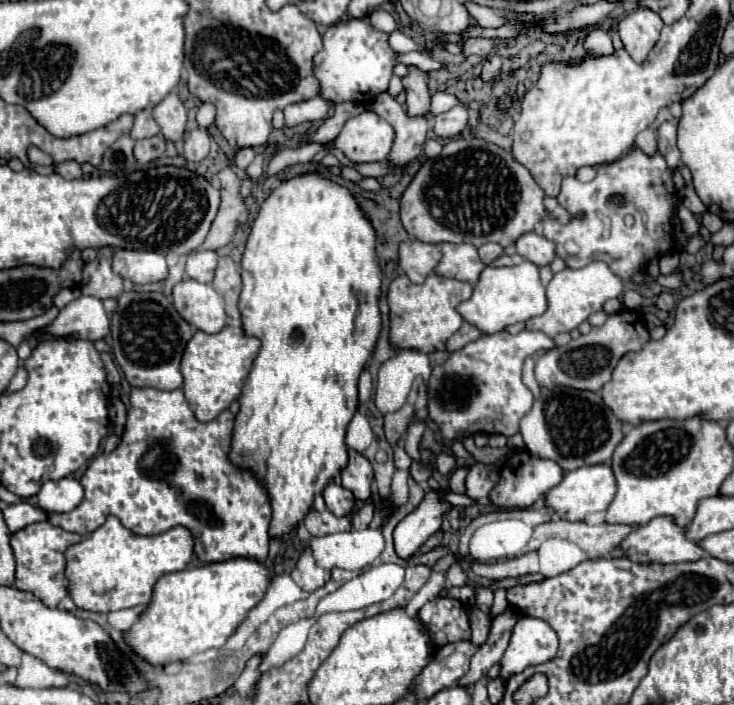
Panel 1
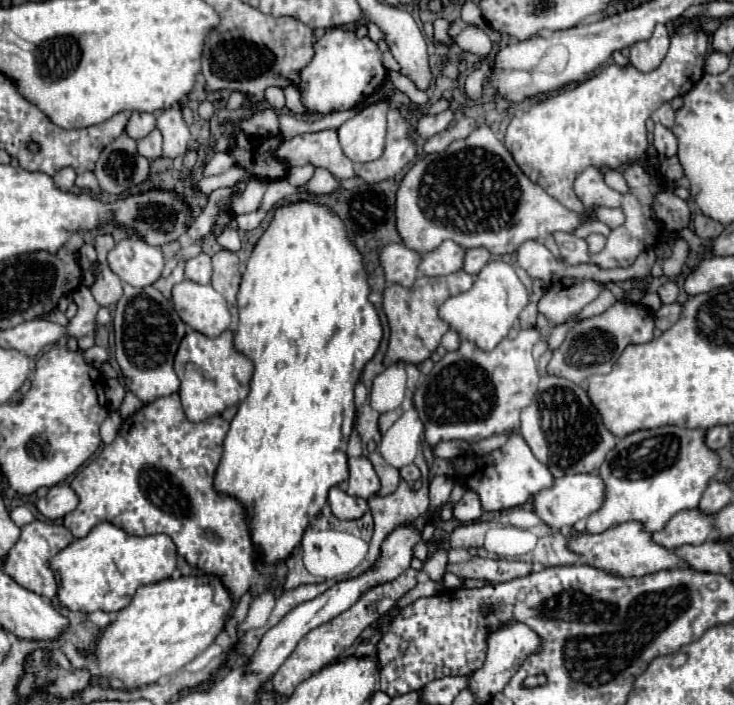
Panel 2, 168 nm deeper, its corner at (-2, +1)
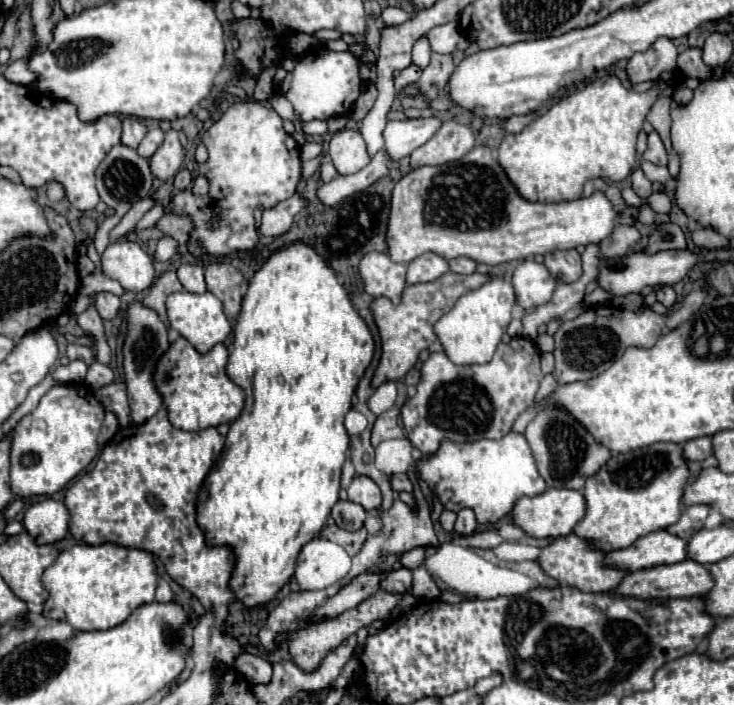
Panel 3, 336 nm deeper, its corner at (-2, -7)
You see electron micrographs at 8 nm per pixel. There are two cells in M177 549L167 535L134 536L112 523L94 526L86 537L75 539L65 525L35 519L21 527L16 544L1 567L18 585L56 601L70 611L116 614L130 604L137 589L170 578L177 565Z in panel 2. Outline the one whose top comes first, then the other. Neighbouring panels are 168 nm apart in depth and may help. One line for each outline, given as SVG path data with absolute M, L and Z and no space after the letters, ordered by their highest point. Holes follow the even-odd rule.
M35 519L30 524L21 527L20 537L6 554L1 567L7 575L10 575L24 589L33 591L49 601L54 601L59 584L57 576L50 570L50 558L70 545L74 540L75 537L65 525L54 523L52 520L41 521L40 519Z
M102 522L94 526L86 537L75 539L50 558L50 570L57 576L59 584L55 601L61 607L82 614L90 614L93 611L116 614L130 604L137 589L170 578L176 570L177 557L179 556L174 542L167 535L134 536L112 523Z

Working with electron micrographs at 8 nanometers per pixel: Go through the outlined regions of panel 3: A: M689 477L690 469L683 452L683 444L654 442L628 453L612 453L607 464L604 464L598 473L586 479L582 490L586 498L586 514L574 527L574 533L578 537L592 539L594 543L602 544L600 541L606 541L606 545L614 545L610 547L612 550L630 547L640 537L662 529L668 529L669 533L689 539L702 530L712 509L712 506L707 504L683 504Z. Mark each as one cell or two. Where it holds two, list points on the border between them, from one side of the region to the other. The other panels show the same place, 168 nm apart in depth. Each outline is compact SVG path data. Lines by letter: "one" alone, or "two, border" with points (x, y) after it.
A: two, border (684, 505), (681, 508), (679, 518), (667, 528)

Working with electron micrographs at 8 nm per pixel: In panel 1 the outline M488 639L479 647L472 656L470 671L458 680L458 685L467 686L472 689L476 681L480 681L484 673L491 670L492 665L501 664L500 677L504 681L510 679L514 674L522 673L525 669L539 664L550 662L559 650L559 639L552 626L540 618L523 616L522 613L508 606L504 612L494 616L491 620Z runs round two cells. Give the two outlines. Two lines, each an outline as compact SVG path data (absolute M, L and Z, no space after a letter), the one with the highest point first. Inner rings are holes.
M508 606L504 612L494 616L491 620L488 639L479 647L479 650L472 656L470 671L458 680L458 685L467 686L472 689L476 681L480 681L484 673L491 670L492 665L501 662L501 658L508 648L512 629L523 618L523 614Z
M523 616L512 629L508 648L499 662L500 677L506 681L527 668L550 662L559 650L559 641L548 622Z

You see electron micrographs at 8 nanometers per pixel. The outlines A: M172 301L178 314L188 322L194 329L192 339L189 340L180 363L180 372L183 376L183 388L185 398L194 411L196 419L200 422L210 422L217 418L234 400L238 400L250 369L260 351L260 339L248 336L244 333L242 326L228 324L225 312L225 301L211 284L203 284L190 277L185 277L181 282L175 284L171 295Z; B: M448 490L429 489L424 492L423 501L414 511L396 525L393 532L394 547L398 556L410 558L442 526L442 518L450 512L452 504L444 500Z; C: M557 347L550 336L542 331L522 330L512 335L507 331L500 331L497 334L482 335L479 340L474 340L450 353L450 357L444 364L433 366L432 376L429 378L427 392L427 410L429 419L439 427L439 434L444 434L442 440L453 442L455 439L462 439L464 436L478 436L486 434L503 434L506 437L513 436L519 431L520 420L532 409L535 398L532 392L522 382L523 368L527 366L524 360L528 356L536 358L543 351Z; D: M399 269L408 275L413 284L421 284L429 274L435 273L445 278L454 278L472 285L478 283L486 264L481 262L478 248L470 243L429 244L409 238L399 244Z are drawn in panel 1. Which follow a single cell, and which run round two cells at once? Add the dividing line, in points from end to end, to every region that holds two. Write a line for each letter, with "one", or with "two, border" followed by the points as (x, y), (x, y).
A: two, border (227, 323), (216, 333), (207, 333), (199, 329), (194, 331)
B: one
C: one
D: two, border (441, 245), (441, 258), (434, 269), (435, 272)

